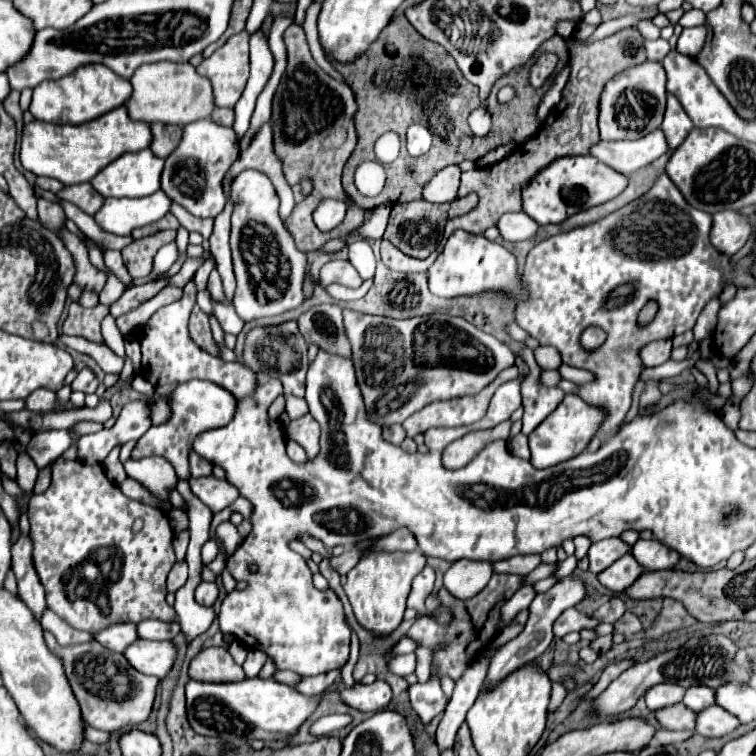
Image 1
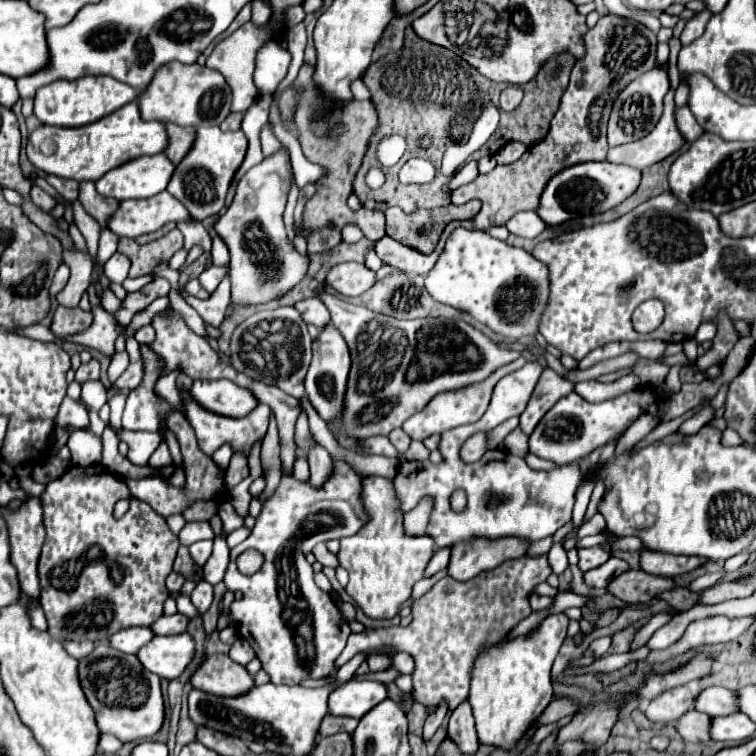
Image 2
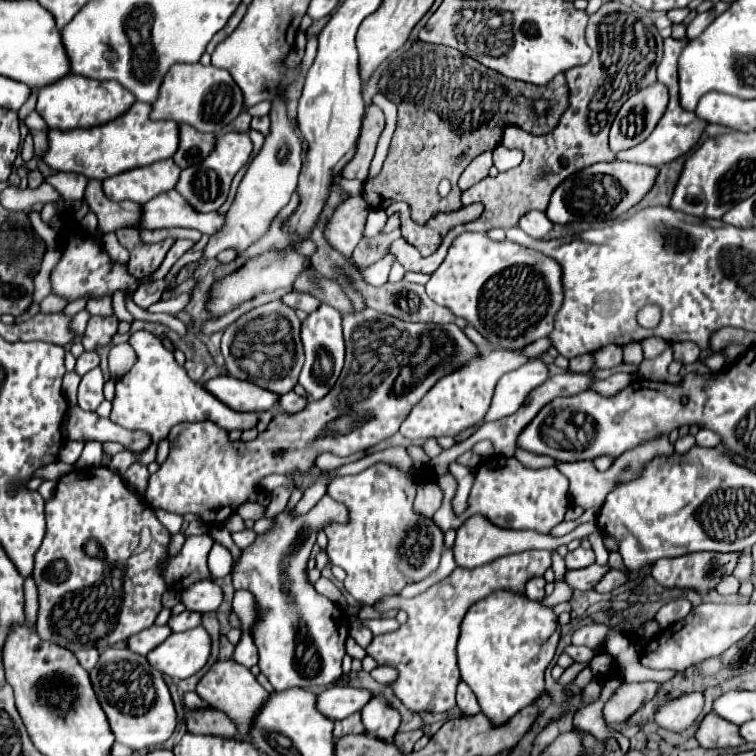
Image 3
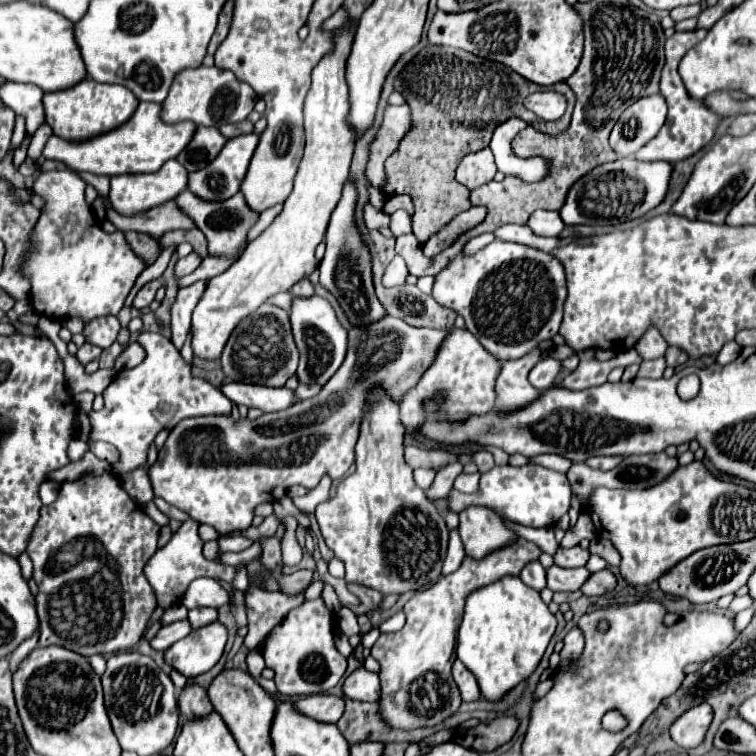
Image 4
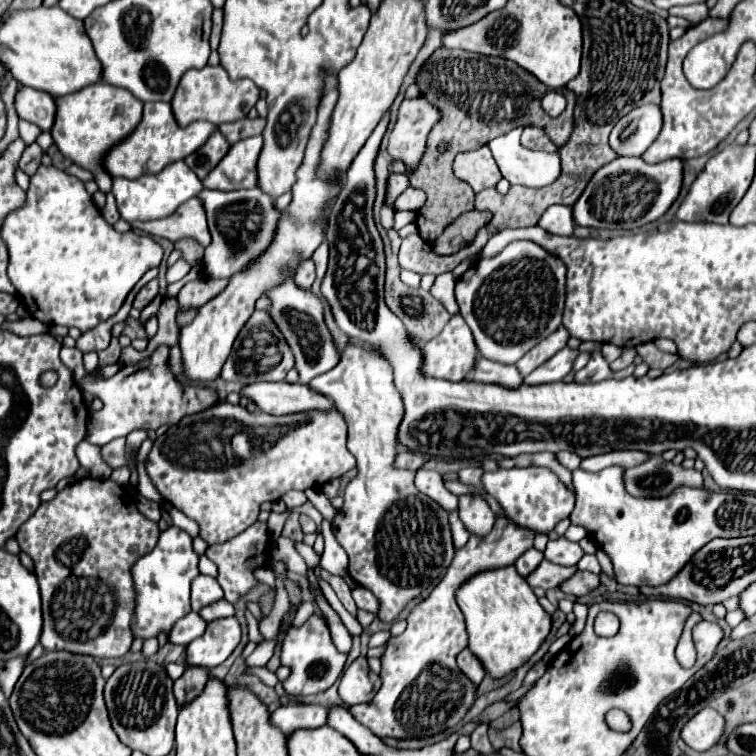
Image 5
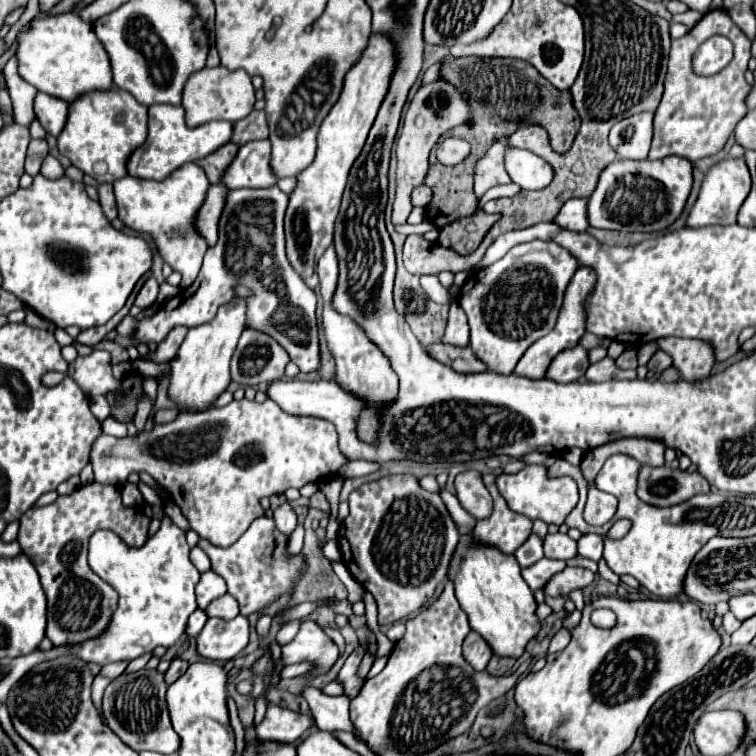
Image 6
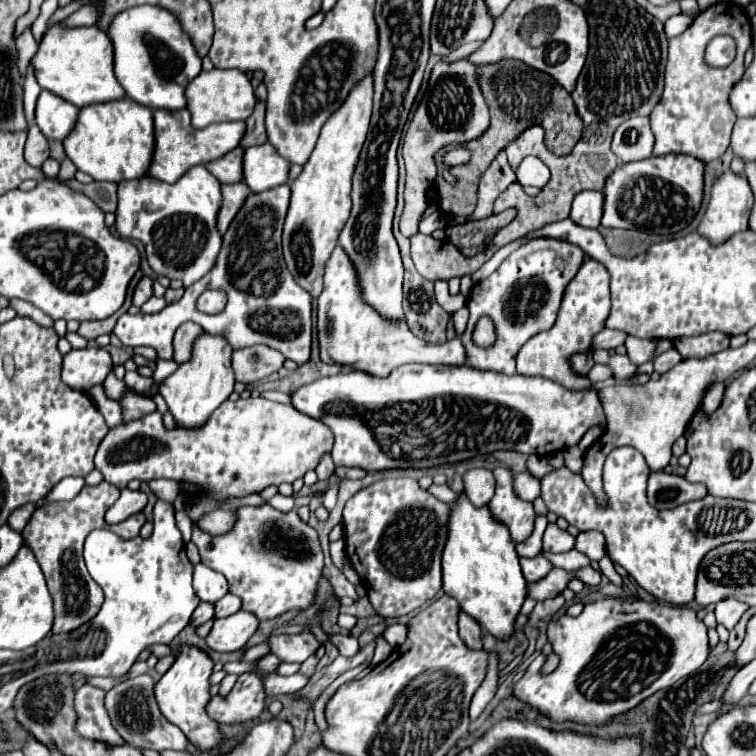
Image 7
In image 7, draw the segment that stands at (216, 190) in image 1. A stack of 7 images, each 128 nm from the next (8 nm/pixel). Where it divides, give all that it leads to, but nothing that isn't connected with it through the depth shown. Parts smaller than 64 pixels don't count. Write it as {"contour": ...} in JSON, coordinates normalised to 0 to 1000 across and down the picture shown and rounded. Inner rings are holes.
{"contour":[[[357,188],[323,201],[323,241],[333,254],[349,254],[381,241],[384,214],[365,204]]]}

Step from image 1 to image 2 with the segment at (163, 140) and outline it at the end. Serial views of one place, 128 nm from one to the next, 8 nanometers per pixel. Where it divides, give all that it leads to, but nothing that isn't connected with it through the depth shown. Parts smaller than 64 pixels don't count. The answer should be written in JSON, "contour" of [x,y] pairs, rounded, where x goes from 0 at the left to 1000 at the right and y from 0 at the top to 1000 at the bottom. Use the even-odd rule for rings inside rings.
{"contour":[[[220,164],[220,175],[222,175],[222,196],[217,196],[217,204],[222,212],[235,217],[254,196],[257,169],[238,169],[233,164]]]}

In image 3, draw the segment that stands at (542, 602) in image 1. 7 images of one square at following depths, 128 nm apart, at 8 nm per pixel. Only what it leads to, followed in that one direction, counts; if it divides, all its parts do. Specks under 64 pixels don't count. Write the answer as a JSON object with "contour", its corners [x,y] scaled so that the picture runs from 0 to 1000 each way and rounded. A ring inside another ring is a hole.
{"contour":[[[704,765],[698,772],[696,772],[696,788],[701,794],[709,794],[714,796],[720,791],[720,765]]]}

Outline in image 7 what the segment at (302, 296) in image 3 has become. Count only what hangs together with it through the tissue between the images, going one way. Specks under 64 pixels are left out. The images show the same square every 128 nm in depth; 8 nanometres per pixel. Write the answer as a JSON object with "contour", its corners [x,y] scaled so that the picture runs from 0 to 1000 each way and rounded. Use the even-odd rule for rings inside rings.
{"contour":[[[487,98],[471,116],[466,116],[460,132],[455,132],[455,140],[447,143],[444,151],[439,151],[426,167],[421,190],[407,217],[402,217],[397,233],[384,243],[386,262],[373,312],[376,344],[384,362],[394,368],[394,339],[397,339],[397,378],[405,381],[413,389],[413,394],[421,394],[426,386],[429,349],[437,341],[439,331],[444,328],[447,310],[455,302],[463,283],[466,230],[479,190],[484,185],[492,153],[492,122],[495,122],[492,111],[495,101]]]}

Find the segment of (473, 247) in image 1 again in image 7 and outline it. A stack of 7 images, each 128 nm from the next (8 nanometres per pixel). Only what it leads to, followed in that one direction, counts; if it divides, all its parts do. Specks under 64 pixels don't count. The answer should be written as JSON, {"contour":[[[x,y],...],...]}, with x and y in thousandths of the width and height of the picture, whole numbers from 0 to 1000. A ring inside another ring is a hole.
{"contour":[[[712,315],[698,317],[688,328],[683,328],[656,360],[651,360],[638,373],[627,376],[619,392],[622,423],[619,434],[611,442],[611,452],[616,458],[616,481],[632,489],[653,489],[664,495],[680,495],[680,476],[688,460],[709,442],[728,437],[735,426],[735,415],[741,407],[743,389],[749,376],[762,365],[765,354],[772,347],[772,333],[765,325],[757,325],[746,317]],[[646,418],[653,426],[656,450],[646,460],[635,460],[624,452],[624,439],[630,426]]]}

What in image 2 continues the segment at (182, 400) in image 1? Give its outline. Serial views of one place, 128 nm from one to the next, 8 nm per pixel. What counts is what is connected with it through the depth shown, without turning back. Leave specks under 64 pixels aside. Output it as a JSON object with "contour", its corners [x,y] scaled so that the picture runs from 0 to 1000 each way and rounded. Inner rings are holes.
{"contour":[[[259,503],[249,521],[275,545],[302,553],[320,553],[341,534],[333,519],[304,503]],[[159,571],[159,582],[164,582],[172,595],[169,595],[169,608],[183,616],[193,616],[198,601],[212,590],[214,577],[209,571]]]}

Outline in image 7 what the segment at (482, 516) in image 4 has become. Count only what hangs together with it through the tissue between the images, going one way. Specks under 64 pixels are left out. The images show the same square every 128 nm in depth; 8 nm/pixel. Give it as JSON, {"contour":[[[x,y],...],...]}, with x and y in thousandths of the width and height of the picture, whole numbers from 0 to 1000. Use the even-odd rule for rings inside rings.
{"contour":[[[624,619],[611,630],[614,638],[614,653],[627,669],[643,669],[646,661],[653,656],[653,627],[651,622],[640,619]]]}

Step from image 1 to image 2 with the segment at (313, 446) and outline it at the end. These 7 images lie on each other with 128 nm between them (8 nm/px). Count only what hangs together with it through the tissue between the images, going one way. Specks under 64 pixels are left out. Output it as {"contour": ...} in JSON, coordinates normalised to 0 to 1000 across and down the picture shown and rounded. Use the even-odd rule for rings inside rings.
{"contour":[[[415,587],[407,595],[405,606],[407,606],[407,614],[410,614],[410,640],[413,643],[426,643],[439,627],[439,606],[437,606],[437,601],[431,598],[429,590]]]}

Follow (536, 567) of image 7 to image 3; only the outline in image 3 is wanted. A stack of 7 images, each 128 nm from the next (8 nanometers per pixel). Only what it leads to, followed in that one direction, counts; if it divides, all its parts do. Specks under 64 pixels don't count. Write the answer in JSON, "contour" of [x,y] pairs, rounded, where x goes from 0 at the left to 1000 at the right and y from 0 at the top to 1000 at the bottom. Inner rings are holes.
{"contour":[[[783,746],[778,751],[767,751],[767,754],[751,754],[749,757],[749,770],[754,772],[754,778],[765,778],[765,780],[783,780],[788,775],[788,770],[794,770],[794,765],[807,754],[807,746],[794,749],[794,746]]]}

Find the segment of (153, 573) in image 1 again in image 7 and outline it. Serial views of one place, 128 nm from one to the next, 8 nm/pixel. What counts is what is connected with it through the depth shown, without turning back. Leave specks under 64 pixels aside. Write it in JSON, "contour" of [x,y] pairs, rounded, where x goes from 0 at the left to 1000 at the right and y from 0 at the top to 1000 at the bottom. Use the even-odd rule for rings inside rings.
{"contour":[[[132,638],[127,643],[111,643],[101,656],[101,661],[61,667],[56,672],[48,672],[34,698],[29,701],[32,722],[37,722],[45,730],[58,757],[63,783],[69,786],[69,794],[71,794],[69,839],[98,836],[101,831],[106,831],[106,825],[114,825],[116,820],[122,820],[122,815],[132,807],[132,799],[138,796],[135,778],[119,765],[111,749],[111,738],[108,738],[111,712],[124,698],[140,698],[146,704],[153,704],[161,712],[180,712],[185,706],[185,698],[193,690],[193,683],[183,677],[159,693],[140,693],[138,680],[156,661],[156,656],[159,656],[159,648],[143,638]]]}

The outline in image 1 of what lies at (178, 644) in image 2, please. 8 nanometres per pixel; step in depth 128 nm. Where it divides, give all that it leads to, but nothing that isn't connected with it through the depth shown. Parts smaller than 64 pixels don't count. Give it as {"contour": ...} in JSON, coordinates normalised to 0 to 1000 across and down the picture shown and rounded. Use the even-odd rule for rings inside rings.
{"contour":[[[177,847],[167,860],[164,870],[175,884],[188,892],[217,897],[233,870],[233,857],[228,849],[201,849],[201,847]]]}

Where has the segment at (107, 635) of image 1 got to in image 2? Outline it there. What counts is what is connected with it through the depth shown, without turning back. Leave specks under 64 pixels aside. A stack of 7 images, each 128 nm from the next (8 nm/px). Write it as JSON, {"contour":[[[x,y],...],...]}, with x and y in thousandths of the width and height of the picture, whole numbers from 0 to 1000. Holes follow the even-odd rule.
{"contour":[[[164,831],[164,836],[153,836],[153,841],[148,841],[146,854],[167,865],[180,865],[201,844],[204,839],[198,831]]]}

